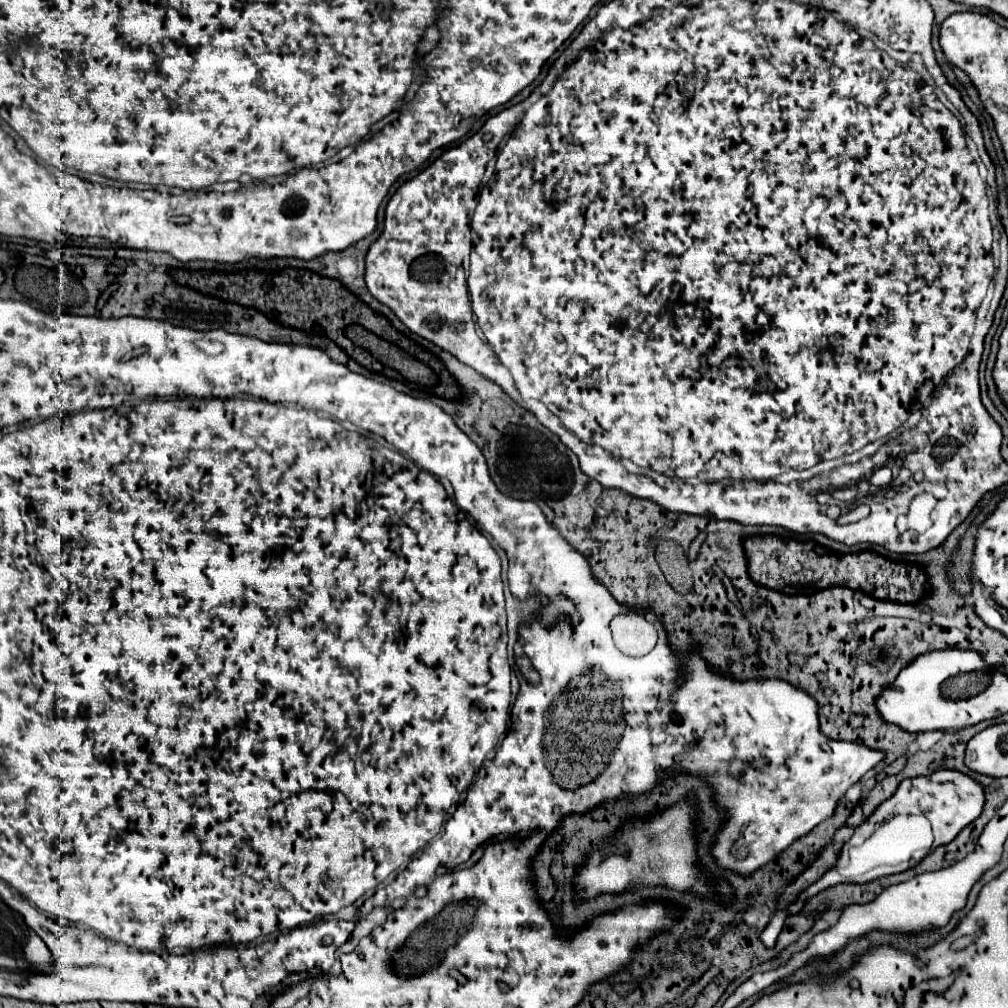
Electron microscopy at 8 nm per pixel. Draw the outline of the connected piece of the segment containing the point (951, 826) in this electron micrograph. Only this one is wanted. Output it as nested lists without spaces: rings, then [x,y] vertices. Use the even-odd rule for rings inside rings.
[[[937,770],[931,776],[903,780],[895,790],[895,794],[883,804],[887,804],[885,808],[889,808],[891,804],[891,812],[889,810],[881,812],[881,808],[875,810],[873,824],[885,822],[887,814],[923,814],[929,808],[931,812],[927,812],[925,816],[931,820],[933,830],[941,830],[941,846],[943,846],[943,844],[949,844],[967,824],[979,818],[985,804],[985,792],[979,782],[975,782],[973,778],[969,778],[959,770]]]

